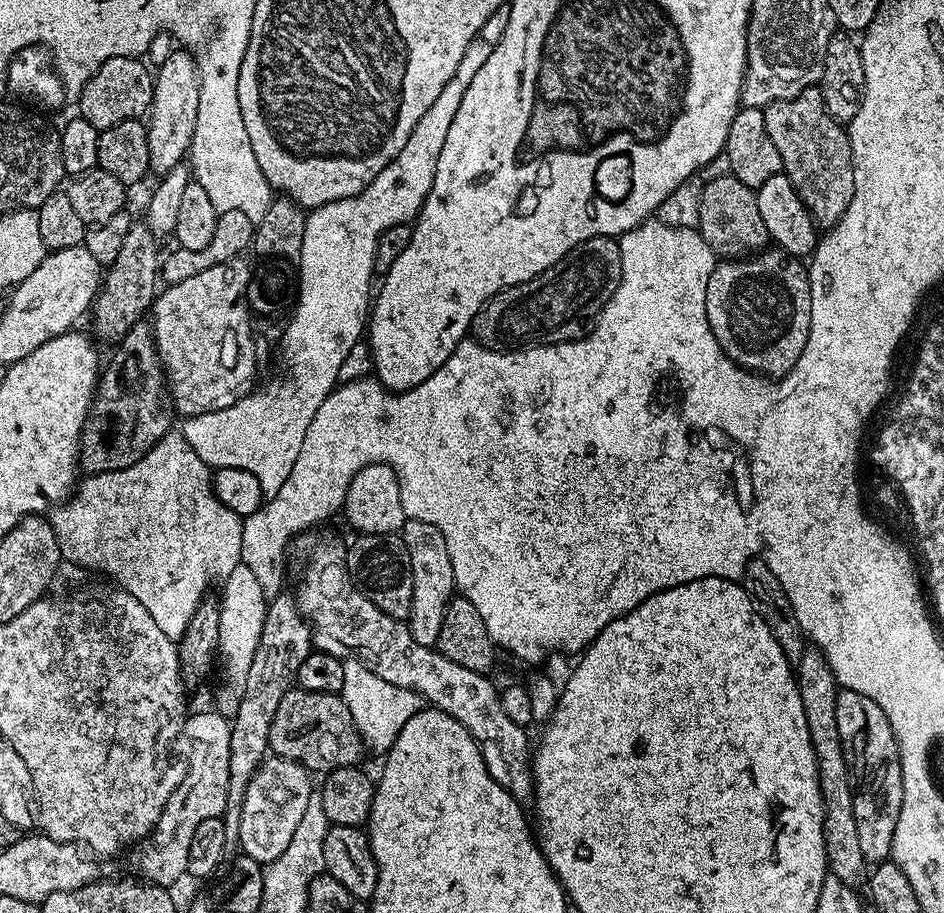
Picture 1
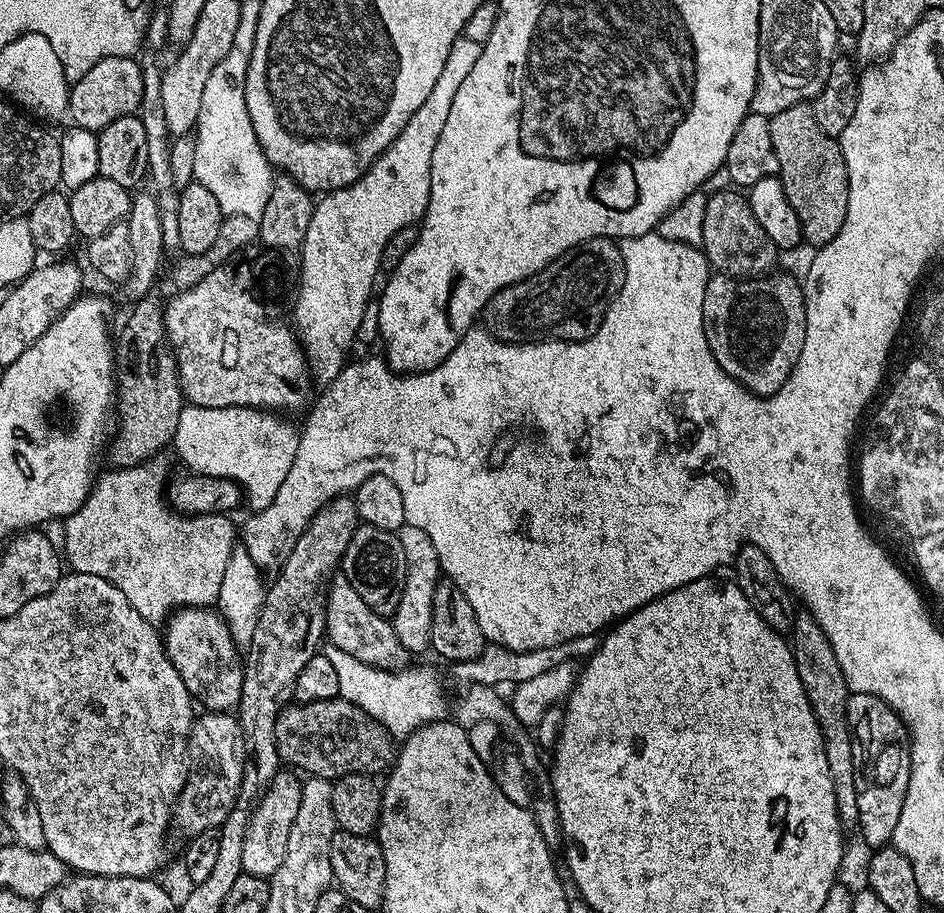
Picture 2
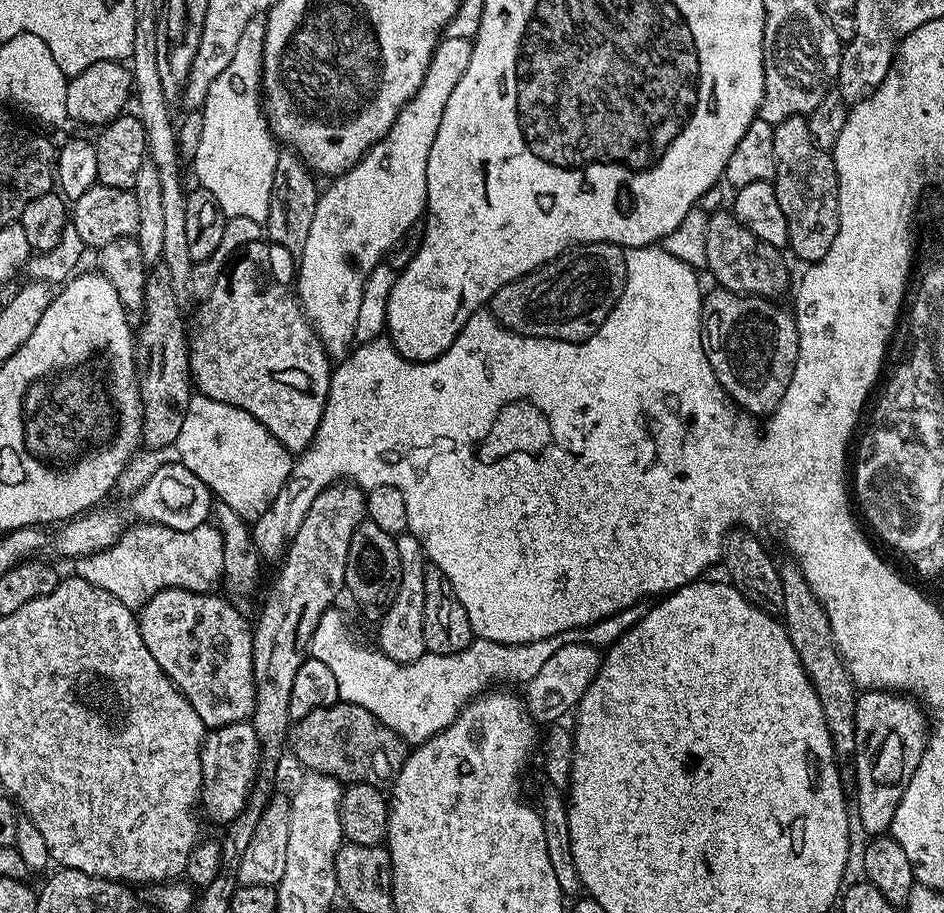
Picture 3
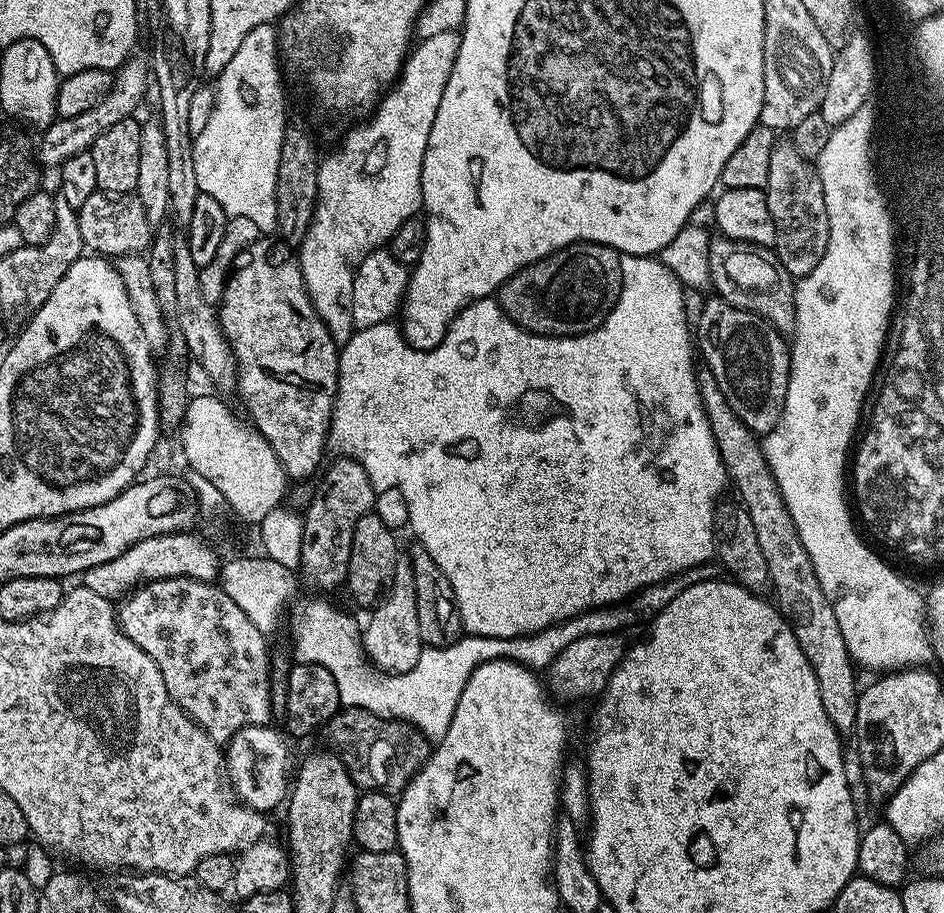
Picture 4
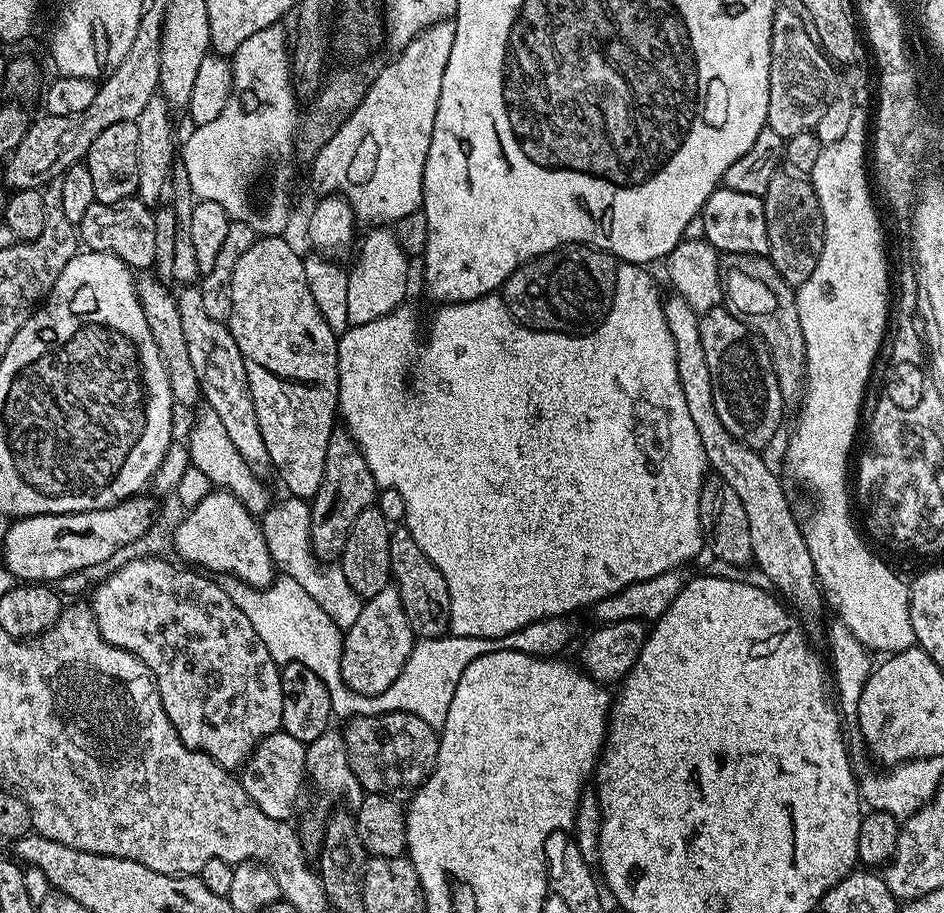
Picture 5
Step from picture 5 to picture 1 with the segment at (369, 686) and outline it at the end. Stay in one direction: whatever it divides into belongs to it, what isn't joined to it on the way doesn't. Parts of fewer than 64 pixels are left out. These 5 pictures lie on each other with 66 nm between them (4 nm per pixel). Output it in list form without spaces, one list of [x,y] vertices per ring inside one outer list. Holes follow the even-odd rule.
[[[405,519],[402,539],[410,554],[410,570],[414,578],[414,594],[406,623],[417,642],[427,648],[436,648],[438,638],[442,634],[444,612],[457,591],[454,566],[450,566],[446,540],[442,538],[442,530],[430,526],[430,522],[409,519]]]

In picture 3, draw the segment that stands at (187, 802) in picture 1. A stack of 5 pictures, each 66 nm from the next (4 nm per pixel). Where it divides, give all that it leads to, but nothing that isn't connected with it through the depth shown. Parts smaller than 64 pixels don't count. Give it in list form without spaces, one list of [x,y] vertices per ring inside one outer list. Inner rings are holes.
[[[251,723],[227,724],[221,728],[213,728],[204,737],[200,748],[202,762],[202,778],[204,784],[200,787],[200,804],[202,812],[212,820],[217,820],[220,826],[226,826],[239,814],[248,795],[256,783],[256,774],[260,758],[260,743]]]

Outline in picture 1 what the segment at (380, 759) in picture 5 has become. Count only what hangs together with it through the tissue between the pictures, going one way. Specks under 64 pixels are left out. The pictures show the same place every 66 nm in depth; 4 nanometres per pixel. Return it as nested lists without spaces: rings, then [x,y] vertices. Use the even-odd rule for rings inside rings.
[[[299,686],[289,688],[274,710],[274,722],[270,722],[271,755],[298,762],[309,773],[327,774],[336,768],[350,768],[361,763],[360,755],[366,749],[350,718],[350,710],[344,697],[334,692],[315,692]]]

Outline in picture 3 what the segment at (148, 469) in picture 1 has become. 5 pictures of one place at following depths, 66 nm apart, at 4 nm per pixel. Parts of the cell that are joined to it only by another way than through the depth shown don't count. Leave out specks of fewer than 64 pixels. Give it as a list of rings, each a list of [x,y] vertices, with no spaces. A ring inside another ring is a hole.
[[[147,522],[133,525],[133,528],[125,527],[120,537],[104,552],[79,557],[75,561],[75,575],[114,594],[118,602],[133,610],[143,608],[154,594],[167,588],[212,592],[215,584],[224,580],[224,543],[219,528],[213,526],[204,530],[206,534],[202,534],[202,538],[206,536],[208,542],[196,546],[196,534],[190,534],[190,530],[170,530],[161,524]],[[210,538],[214,544],[210,544]]]

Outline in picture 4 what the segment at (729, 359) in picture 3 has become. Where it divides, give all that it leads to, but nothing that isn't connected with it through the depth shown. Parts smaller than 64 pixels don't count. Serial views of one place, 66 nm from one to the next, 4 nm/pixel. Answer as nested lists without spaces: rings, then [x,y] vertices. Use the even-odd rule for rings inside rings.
[[[711,299],[701,306],[700,317],[694,320],[699,355],[704,355],[707,371],[714,374],[714,382],[718,382],[718,390],[722,390],[730,410],[745,428],[763,438],[776,429],[784,409],[788,377],[792,374],[792,352],[784,341],[787,339],[762,317],[735,308],[725,300]]]

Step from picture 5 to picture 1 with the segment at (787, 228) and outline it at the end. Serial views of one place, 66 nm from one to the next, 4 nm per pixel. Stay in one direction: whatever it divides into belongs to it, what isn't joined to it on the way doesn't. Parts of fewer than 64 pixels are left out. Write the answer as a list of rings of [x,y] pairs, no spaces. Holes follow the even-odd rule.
[[[813,86],[802,90],[789,100],[779,100],[763,108],[766,134],[770,134],[774,146],[778,146],[778,154],[782,158],[783,175],[790,178],[794,190],[808,207],[808,213],[821,229],[830,230],[840,221],[842,214],[850,206],[854,198],[854,170],[852,169],[852,151],[848,129],[841,121],[836,120],[826,110],[819,87]]]

